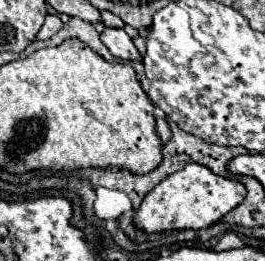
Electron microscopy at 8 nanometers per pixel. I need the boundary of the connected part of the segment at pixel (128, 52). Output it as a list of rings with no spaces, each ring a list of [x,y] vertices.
[[[104,28],[102,32],[102,42],[106,44],[106,48],[110,50],[110,54],[118,60],[130,60],[130,62],[140,62],[142,56],[140,52],[136,50],[132,38],[124,32],[124,30],[118,30],[118,28]]]

